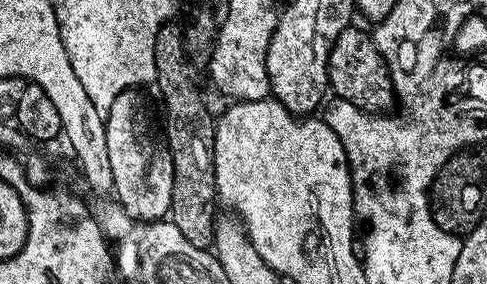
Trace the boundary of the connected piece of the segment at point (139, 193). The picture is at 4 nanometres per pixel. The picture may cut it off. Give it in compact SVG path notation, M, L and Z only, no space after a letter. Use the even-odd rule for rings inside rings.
M127 89L119 94L105 113L104 124L116 199L135 220L153 221L164 219L170 213L173 164L171 153L153 134L141 93Z

